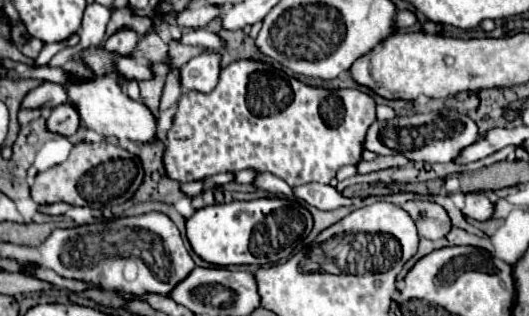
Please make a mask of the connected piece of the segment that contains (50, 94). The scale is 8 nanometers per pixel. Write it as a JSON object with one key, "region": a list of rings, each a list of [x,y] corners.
{"region":[[[41,83],[37,89],[29,91],[25,101],[23,101],[23,107],[29,107],[29,109],[35,109],[35,107],[57,107],[61,103],[65,103],[69,99],[67,91],[63,85],[57,85],[57,83]]]}

